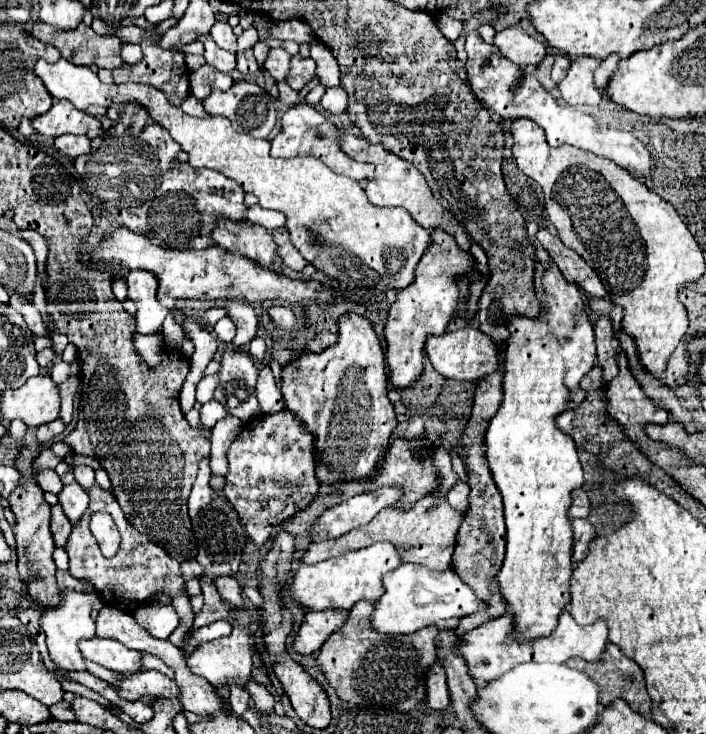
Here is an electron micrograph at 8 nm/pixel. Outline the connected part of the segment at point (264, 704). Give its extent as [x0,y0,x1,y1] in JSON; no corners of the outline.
[245,681,273,713]

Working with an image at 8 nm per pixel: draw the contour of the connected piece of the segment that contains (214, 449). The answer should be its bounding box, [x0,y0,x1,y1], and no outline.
[211,415,243,475]

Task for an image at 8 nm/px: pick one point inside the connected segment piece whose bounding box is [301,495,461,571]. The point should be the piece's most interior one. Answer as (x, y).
(426, 534)

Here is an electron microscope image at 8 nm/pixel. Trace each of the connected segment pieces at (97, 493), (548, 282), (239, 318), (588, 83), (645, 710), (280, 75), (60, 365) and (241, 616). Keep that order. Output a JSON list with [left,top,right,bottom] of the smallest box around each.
[[63,483,187,613],[485,263,595,639],[209,301,257,345],[559,57,601,105],[567,643,651,717],[263,47,291,81],[51,360,80,385],[187,609,251,687]]

